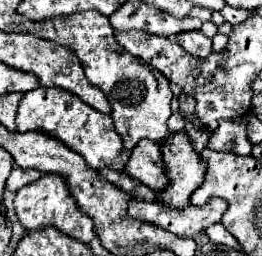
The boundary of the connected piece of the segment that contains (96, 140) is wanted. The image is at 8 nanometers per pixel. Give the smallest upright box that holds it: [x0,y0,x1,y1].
[17,88,129,170]

